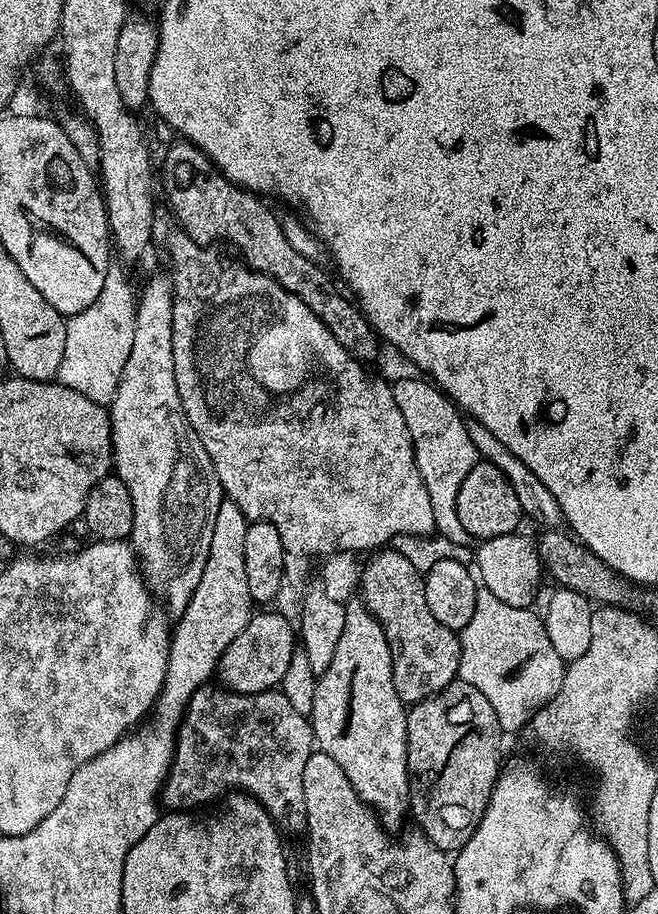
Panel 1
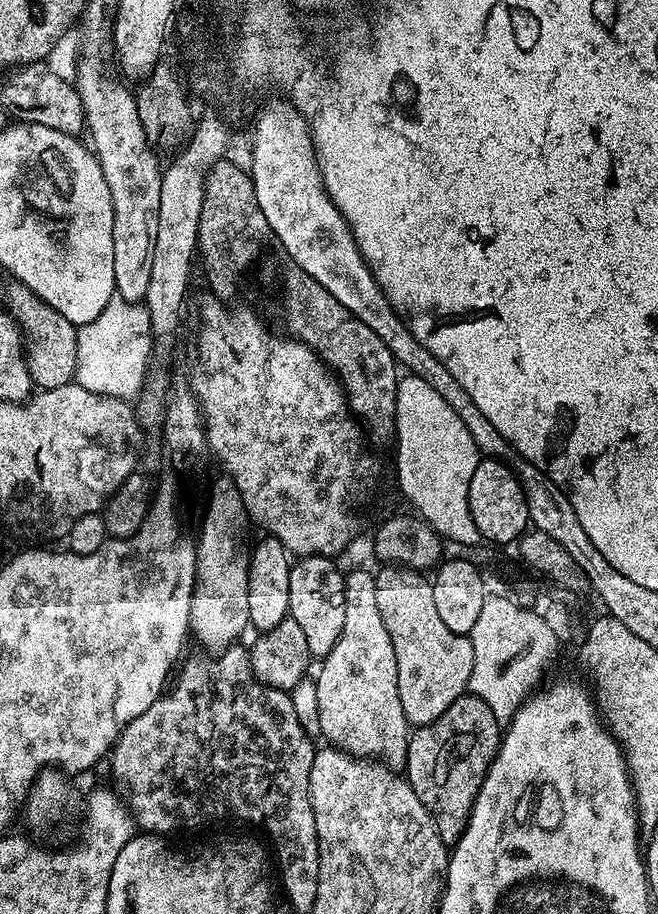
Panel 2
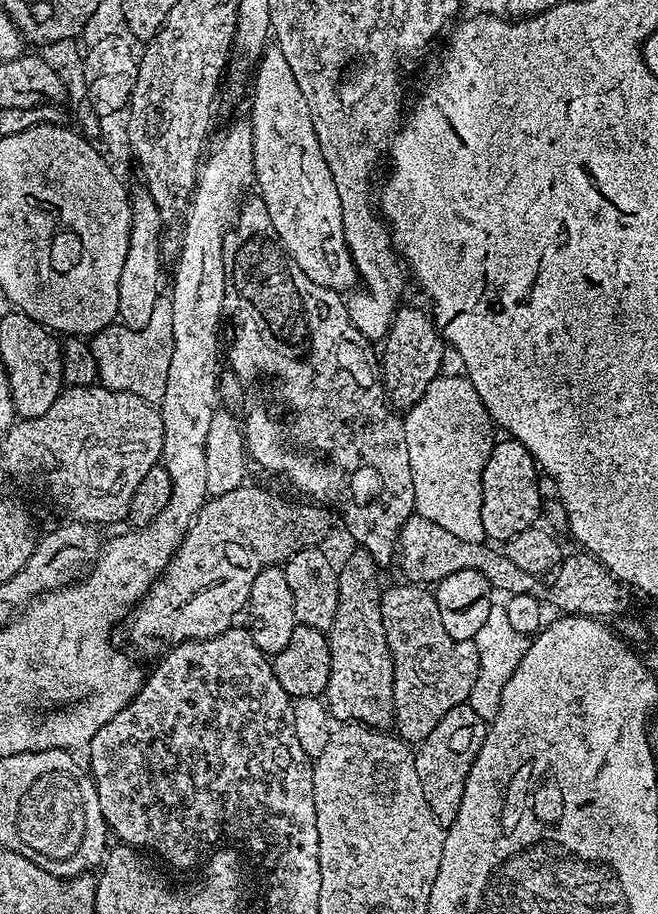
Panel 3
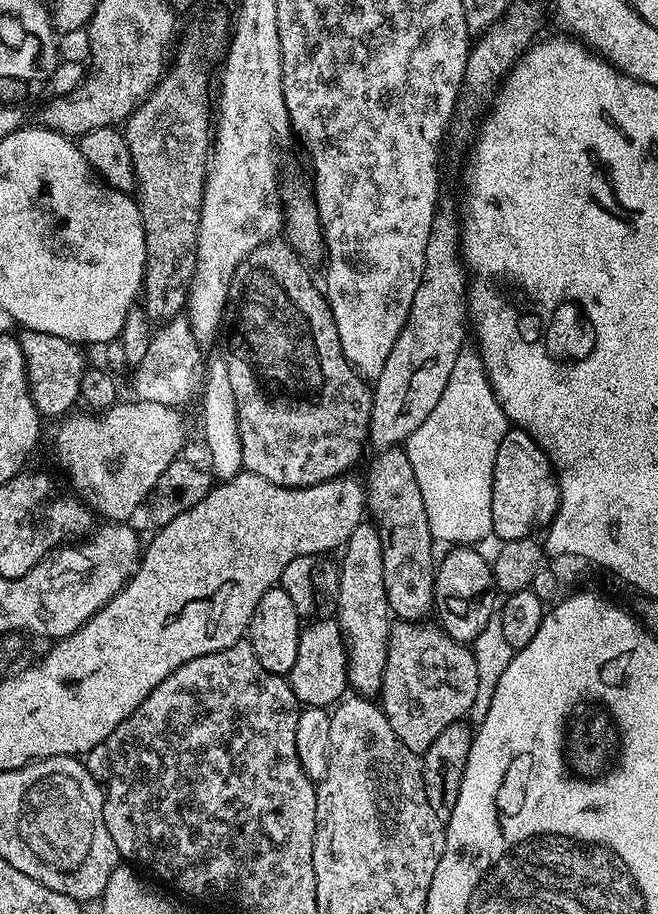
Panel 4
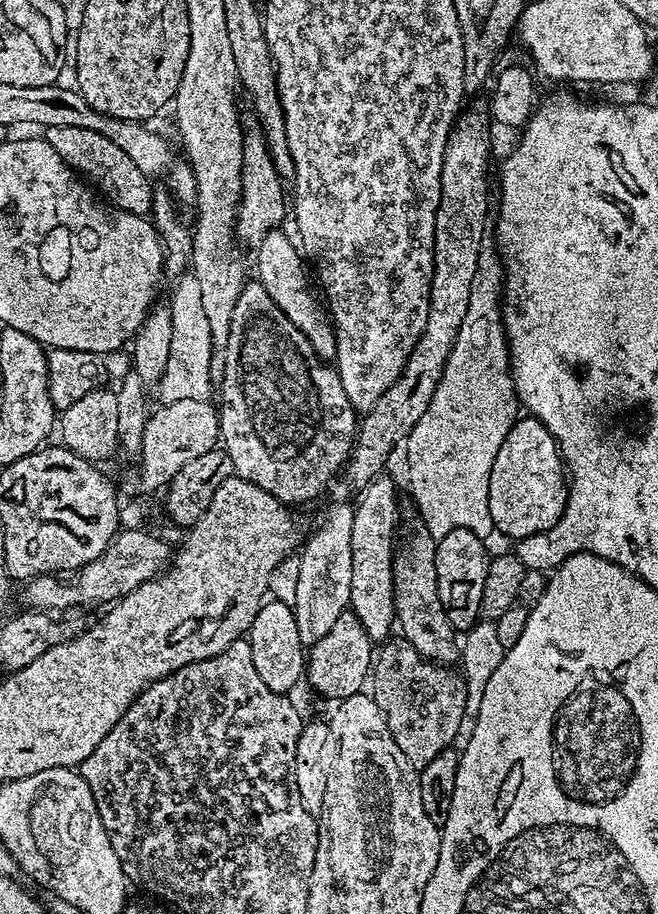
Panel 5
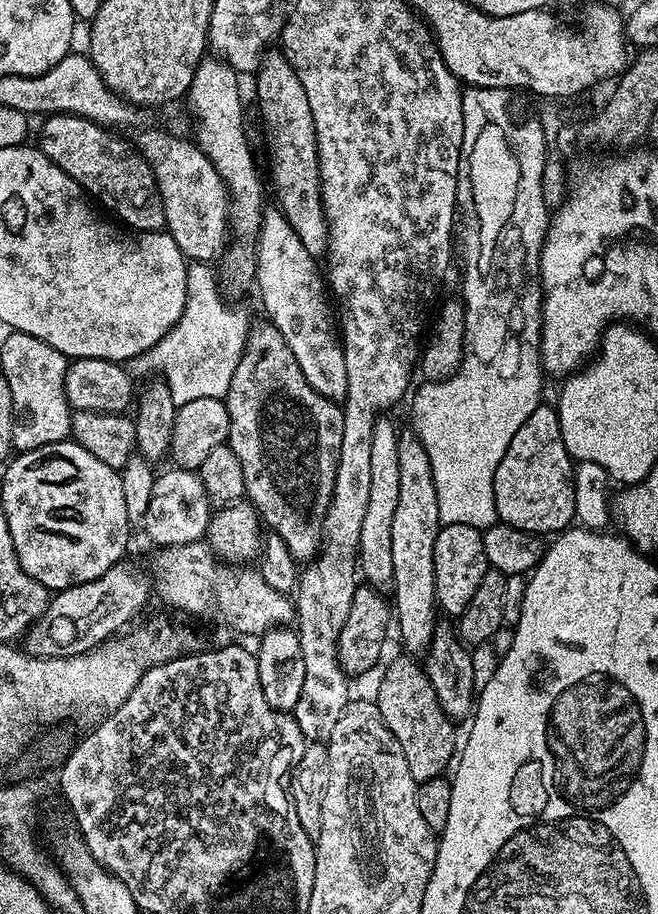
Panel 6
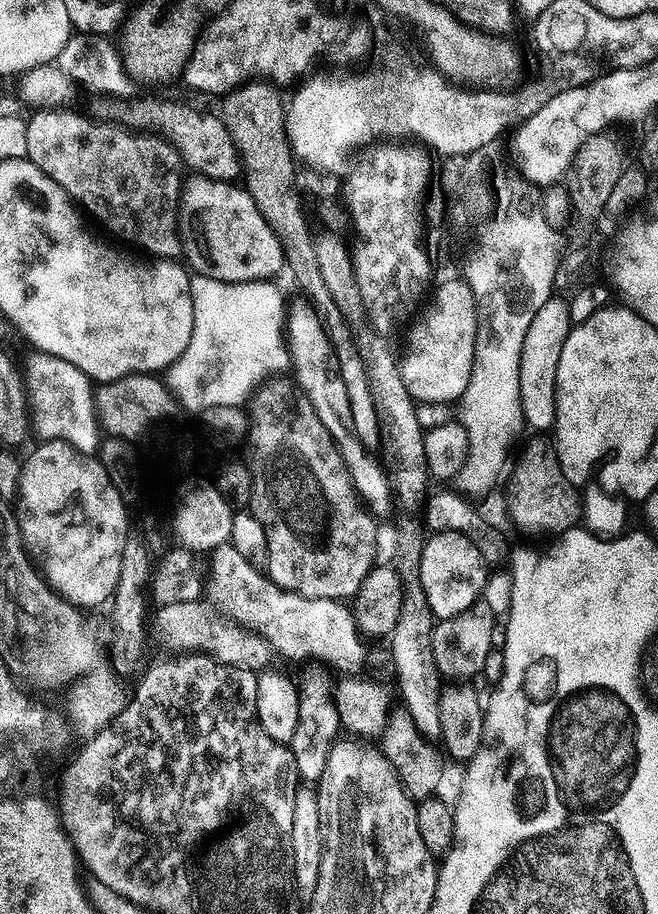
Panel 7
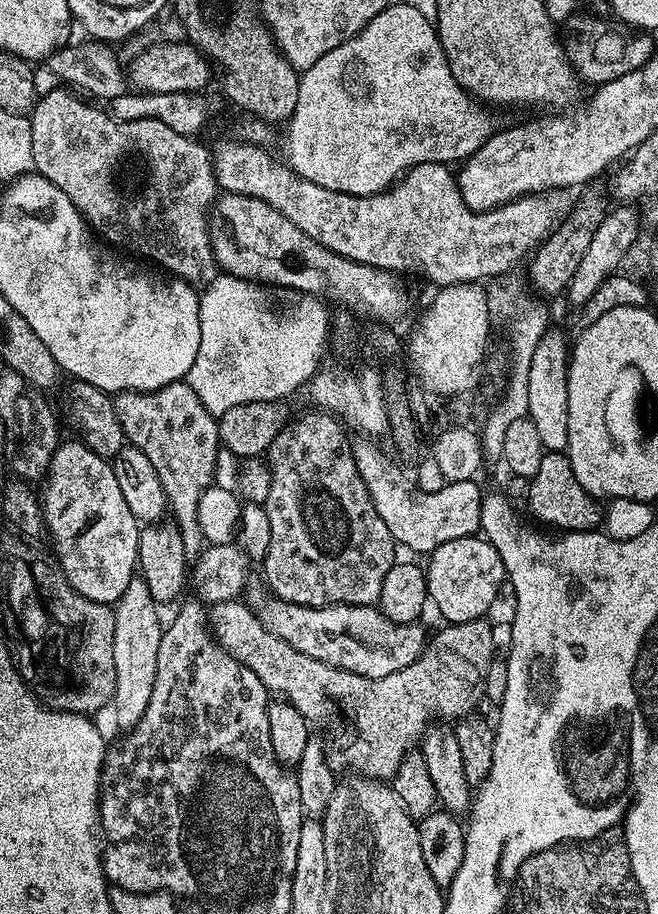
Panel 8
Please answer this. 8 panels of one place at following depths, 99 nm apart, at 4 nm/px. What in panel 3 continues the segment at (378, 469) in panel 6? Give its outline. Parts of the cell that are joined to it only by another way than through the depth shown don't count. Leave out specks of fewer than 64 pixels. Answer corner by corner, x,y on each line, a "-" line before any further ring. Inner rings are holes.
352,550
339,565
338,614
328,629
330,682
326,693
329,712
340,722
355,722
368,728
388,730
396,719
394,710
394,666
382,626
380,572
369,552

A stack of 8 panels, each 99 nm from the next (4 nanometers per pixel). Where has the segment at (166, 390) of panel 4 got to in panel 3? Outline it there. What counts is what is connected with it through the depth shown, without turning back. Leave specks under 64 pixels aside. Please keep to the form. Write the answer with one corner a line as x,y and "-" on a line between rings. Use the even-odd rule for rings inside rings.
162,294
158,302
154,302
154,310
150,313
150,322
142,326
142,330
134,331
123,326
109,326
91,337
92,353
98,368
98,380
103,387
113,388
115,392
138,394
146,403
159,405
162,394
166,394
166,376
170,374
170,358
174,354
174,310
171,299

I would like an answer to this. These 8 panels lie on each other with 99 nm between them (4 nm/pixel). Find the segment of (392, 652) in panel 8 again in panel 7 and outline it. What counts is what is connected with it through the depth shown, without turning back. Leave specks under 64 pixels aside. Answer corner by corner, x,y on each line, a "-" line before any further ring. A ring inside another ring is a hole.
230,542
218,545
213,549
206,568
206,600
221,616
227,617
236,624
248,628
265,639
272,650
281,652
288,660
308,660
316,657
338,668
343,674
355,673
356,667
364,660
362,638
356,629
356,618
347,603
338,600
314,600
286,588
279,588
269,580
261,569
255,568

